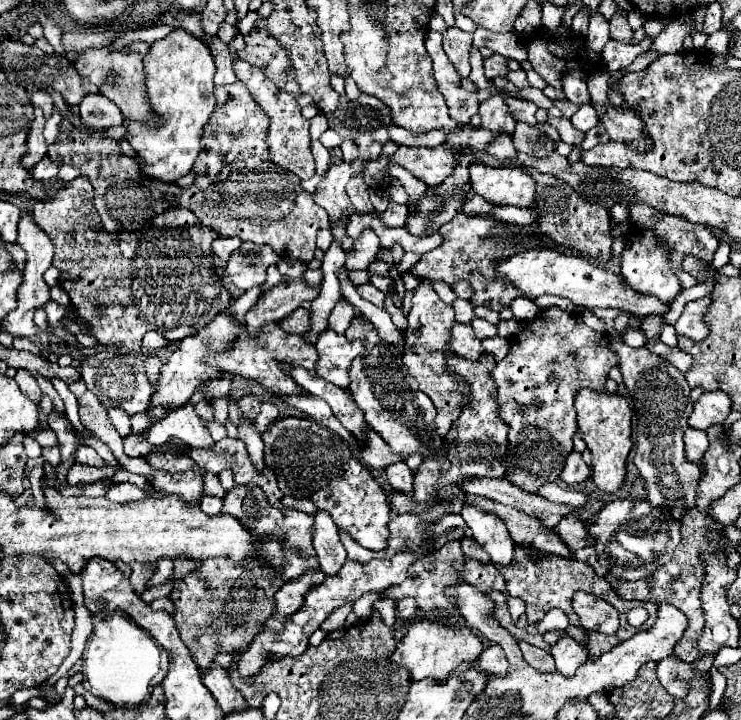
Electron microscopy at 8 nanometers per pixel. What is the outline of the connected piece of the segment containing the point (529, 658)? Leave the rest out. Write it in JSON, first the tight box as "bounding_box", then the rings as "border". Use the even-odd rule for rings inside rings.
{"bounding_box":[518,641,556,673],"border":[[[518,641],[518,645],[520,645],[522,653],[524,653],[526,663],[532,665],[534,669],[538,669],[538,671],[542,671],[542,673],[550,673],[550,671],[556,669],[556,667],[554,667],[554,659],[552,659],[552,655],[550,655],[548,651],[538,649],[538,647],[534,647],[534,645],[528,645],[528,643],[524,643],[524,641]]]}

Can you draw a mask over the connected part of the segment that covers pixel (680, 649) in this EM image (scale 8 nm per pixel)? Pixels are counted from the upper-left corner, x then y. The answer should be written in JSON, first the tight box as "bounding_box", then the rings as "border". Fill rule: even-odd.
{"bounding_box":[616,509,712,663],"border":[[[690,509],[684,517],[682,517],[682,541],[680,545],[674,549],[674,557],[658,567],[650,577],[638,579],[638,581],[622,581],[620,587],[616,587],[618,595],[622,595],[624,599],[640,599],[640,601],[652,601],[656,605],[660,603],[672,603],[676,609],[680,609],[686,617],[688,617],[688,629],[684,633],[684,637],[676,643],[674,647],[674,655],[680,657],[686,663],[692,663],[698,659],[700,651],[698,651],[698,637],[704,629],[704,613],[702,613],[702,601],[700,601],[700,583],[704,577],[704,561],[702,561],[702,551],[706,547],[706,533],[712,527],[712,517],[708,517],[706,513],[702,513],[700,509]]]}

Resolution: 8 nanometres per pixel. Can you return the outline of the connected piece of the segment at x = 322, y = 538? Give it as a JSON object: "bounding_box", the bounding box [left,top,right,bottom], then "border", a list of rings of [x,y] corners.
{"bounding_box":[314,511,346,577],"border":[[[326,511],[314,515],[314,549],[318,553],[320,571],[336,577],[346,561],[346,549],[338,535],[338,527]]]}

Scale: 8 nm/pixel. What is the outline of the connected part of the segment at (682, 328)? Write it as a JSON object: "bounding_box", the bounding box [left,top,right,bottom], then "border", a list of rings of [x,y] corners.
{"bounding_box":[674,295,712,341],"border":[[[710,295],[686,303],[684,313],[680,315],[678,323],[674,325],[674,327],[676,327],[676,333],[686,335],[686,337],[690,337],[690,339],[694,339],[694,341],[702,341],[702,339],[710,333],[706,321],[704,321],[704,313],[708,311],[710,303],[712,303]]]}

